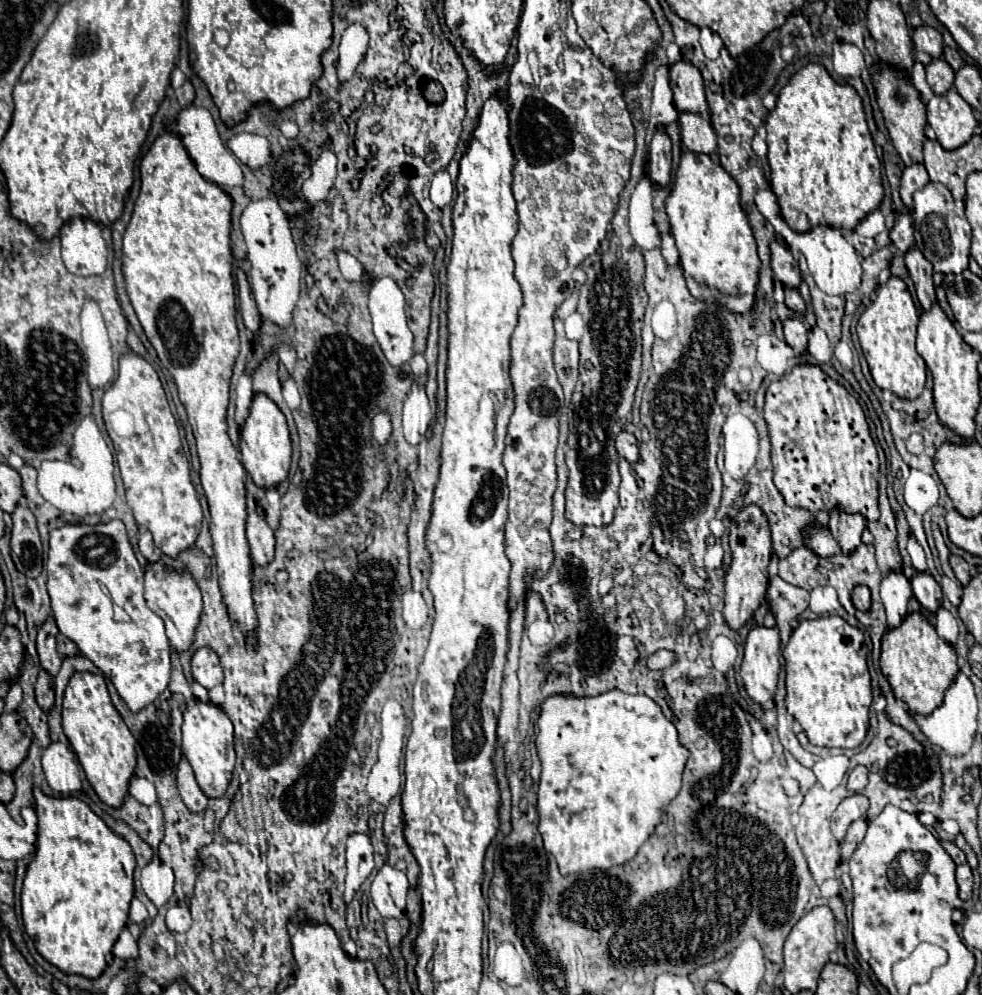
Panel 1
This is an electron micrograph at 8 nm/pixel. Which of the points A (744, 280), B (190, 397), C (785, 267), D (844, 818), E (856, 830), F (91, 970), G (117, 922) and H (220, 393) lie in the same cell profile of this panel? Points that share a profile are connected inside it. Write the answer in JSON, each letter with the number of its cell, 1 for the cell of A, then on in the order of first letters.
{"A":1,"B":2,"C":3,"D":4,"E":5,"F":6,"G":6,"H":2}

